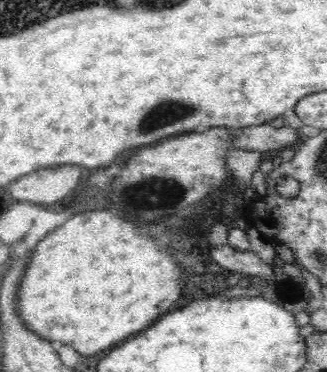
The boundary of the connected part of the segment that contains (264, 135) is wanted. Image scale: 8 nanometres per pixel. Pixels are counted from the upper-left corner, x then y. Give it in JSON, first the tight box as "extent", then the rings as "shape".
{"extent":[233,123,299,151],"shape":[[[269,123],[237,128],[234,131],[233,147],[245,151],[271,151],[293,145],[299,137],[291,126],[272,127]]]}

